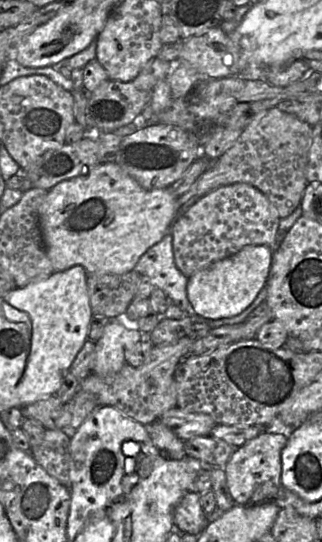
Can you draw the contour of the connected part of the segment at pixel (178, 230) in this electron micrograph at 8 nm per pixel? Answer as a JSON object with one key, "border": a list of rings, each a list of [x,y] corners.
{"border":[[[235,183],[219,187],[200,198],[173,222],[170,233],[175,264],[189,278],[247,245],[273,245],[280,220],[275,206],[254,186]]]}

